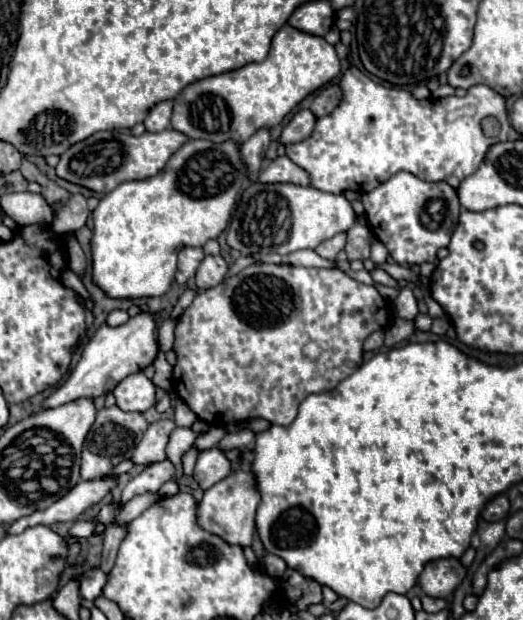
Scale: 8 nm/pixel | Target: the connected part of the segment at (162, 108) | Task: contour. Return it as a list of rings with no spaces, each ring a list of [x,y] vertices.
[[[163,101],[163,103],[157,103],[157,105],[149,111],[149,115],[147,115],[147,119],[143,121],[143,125],[145,125],[147,131],[155,133],[155,131],[167,129],[167,127],[169,127],[169,121],[171,121],[171,101]]]

